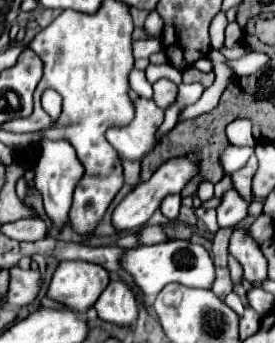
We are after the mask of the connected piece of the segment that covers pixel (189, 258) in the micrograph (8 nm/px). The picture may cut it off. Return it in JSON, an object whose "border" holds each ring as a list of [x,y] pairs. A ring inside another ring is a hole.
{"border":[[[169,239],[163,243],[155,243],[155,245],[133,247],[125,253],[123,267],[133,275],[135,283],[141,287],[141,291],[147,297],[155,297],[165,285],[175,283],[175,281],[181,285],[187,285],[187,287],[211,289],[213,275],[215,275],[213,259],[205,251],[205,247],[191,243],[191,241],[181,241],[181,239]]]}

